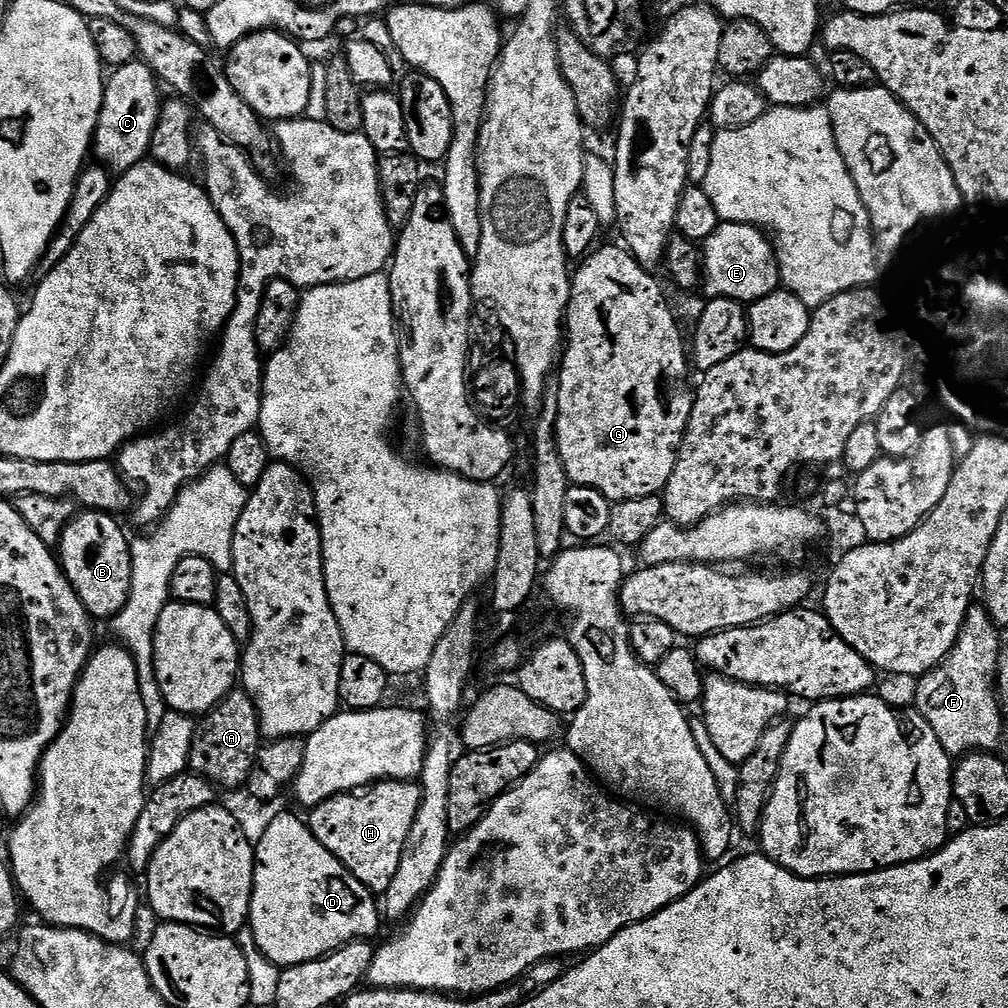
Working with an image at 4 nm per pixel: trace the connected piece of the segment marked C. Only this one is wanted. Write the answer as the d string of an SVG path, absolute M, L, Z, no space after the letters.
M143 62L124 64L107 77L94 137L94 156L116 174L129 172L149 155L162 103L161 85Z

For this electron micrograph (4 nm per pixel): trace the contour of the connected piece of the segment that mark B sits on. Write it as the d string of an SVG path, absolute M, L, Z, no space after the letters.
M80 510L70 523L65 524L60 534L58 559L64 576L78 594L89 617L97 621L116 616L126 604L130 590L130 536L120 529L116 520L119 519L107 512Z

